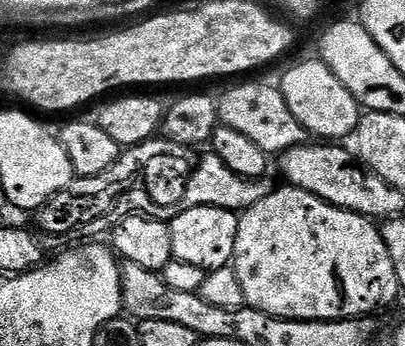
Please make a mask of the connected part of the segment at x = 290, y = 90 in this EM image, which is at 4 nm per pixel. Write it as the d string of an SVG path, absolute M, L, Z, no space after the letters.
M321 59L302 61L294 65L280 80L280 88L284 99L288 103L288 111L300 119L307 134L318 139L342 139L355 132L360 120L360 106L358 100L332 75L332 71Z

